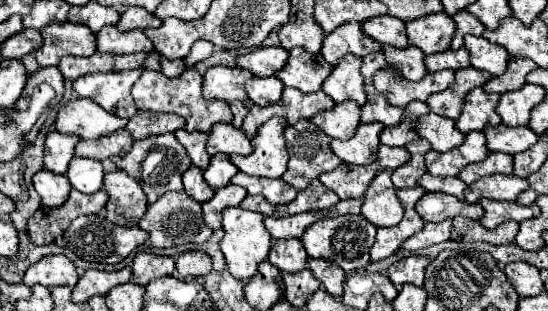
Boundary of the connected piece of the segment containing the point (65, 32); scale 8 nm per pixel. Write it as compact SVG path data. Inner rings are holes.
M70 21L52 23L46 29L40 29L44 43L34 57L40 67L58 65L64 55L90 57L96 51L96 37L86 25L76 25Z

